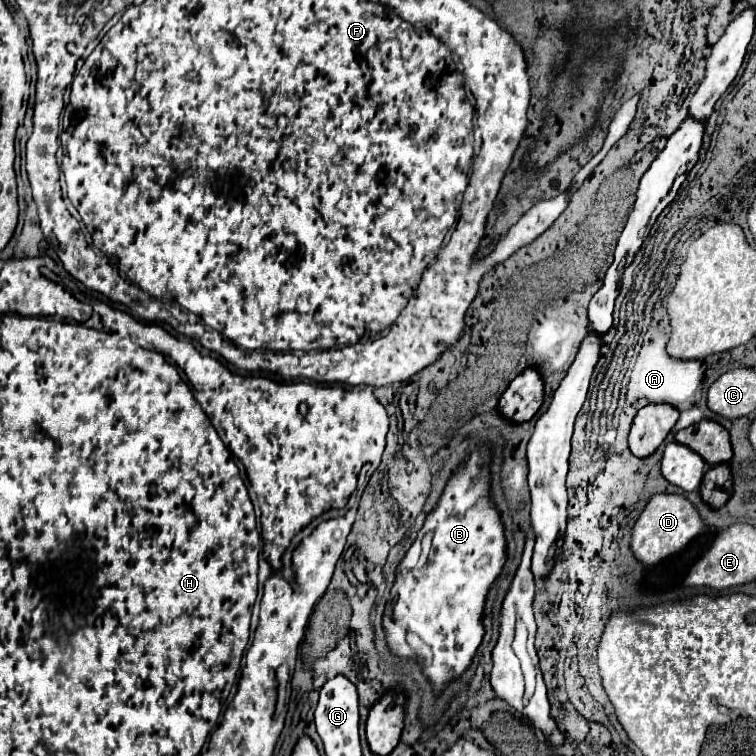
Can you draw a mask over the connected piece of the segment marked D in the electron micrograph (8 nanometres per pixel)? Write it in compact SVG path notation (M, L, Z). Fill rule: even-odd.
M656 494L640 514L632 532L632 552L644 564L658 564L660 560L680 552L692 538L704 530L704 520L692 502L680 494Z

